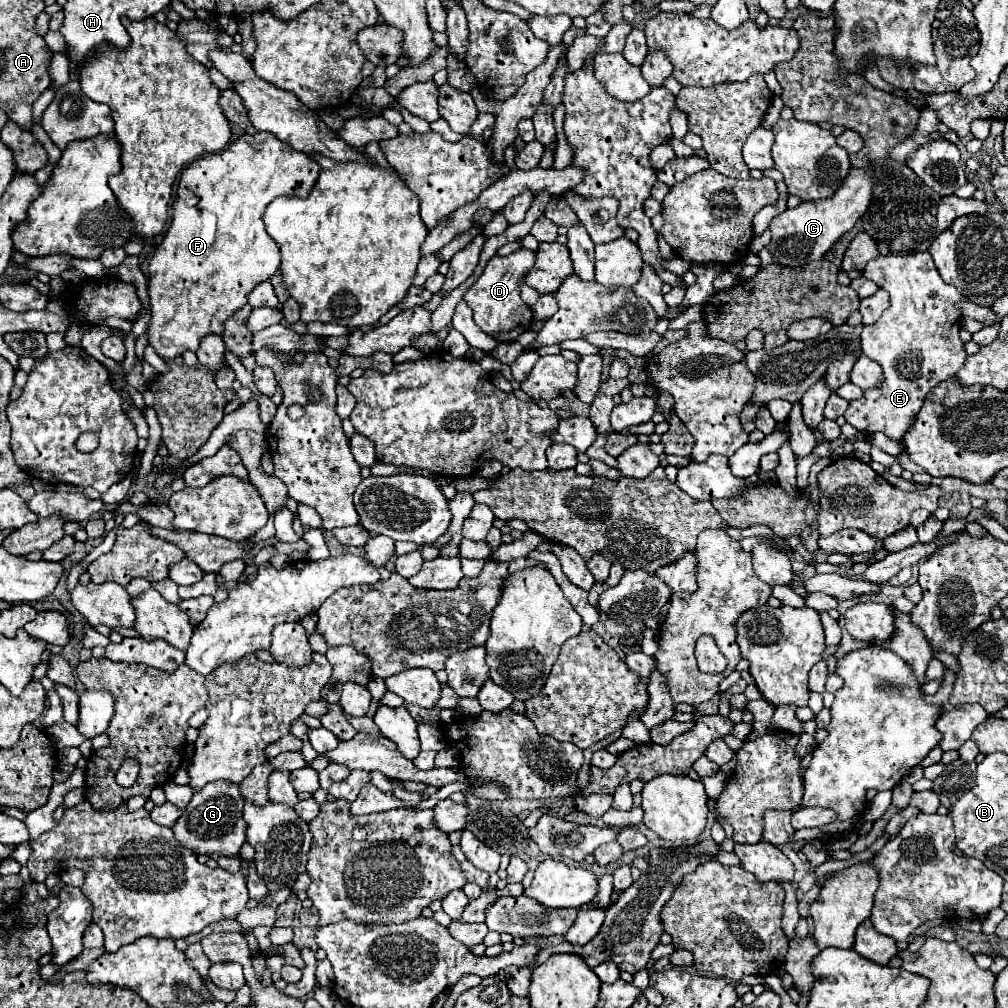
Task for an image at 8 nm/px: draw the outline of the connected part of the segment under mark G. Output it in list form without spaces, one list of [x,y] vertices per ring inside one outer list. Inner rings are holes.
[[[215,781],[205,785],[193,795],[179,821],[173,825],[175,839],[183,847],[193,849],[193,853],[207,855],[211,859],[217,859],[221,855],[237,855],[241,845],[245,843],[243,803],[245,801],[239,795],[237,785],[229,785],[227,781]]]

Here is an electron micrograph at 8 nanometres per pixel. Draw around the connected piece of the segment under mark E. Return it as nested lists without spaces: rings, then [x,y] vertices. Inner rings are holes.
[[[929,253],[905,257],[881,255],[867,263],[863,277],[875,281],[891,295],[891,307],[877,323],[861,331],[863,353],[883,367],[885,379],[879,389],[865,391],[861,399],[849,403],[845,421],[861,433],[871,435],[881,431],[889,439],[901,441],[907,433],[909,419],[921,409],[927,393],[941,381],[953,377],[967,359],[959,337],[961,317],[957,317],[957,309],[953,309],[953,303],[965,301],[965,297],[939,277]]]

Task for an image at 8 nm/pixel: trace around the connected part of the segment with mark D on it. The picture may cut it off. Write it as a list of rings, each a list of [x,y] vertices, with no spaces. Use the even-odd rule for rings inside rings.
[[[521,247],[519,251],[513,251],[505,257],[491,257],[487,267],[483,269],[477,283],[471,285],[471,289],[465,293],[467,305],[473,309],[473,319],[487,335],[501,341],[517,341],[519,335],[529,331],[533,323],[533,311],[529,305],[521,299],[521,283],[525,283],[527,273],[535,265],[535,251]]]

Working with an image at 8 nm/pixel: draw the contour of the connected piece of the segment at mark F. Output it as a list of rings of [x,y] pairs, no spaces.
[[[243,133],[227,149],[193,161],[179,179],[173,202],[173,221],[163,243],[149,263],[149,299],[151,321],[147,341],[157,355],[169,363],[185,351],[197,351],[205,335],[223,335],[225,321],[247,303],[247,295],[259,283],[271,279],[281,265],[277,243],[267,235],[263,213],[279,195],[307,197],[319,177],[319,163],[293,147],[277,141],[273,133]]]

